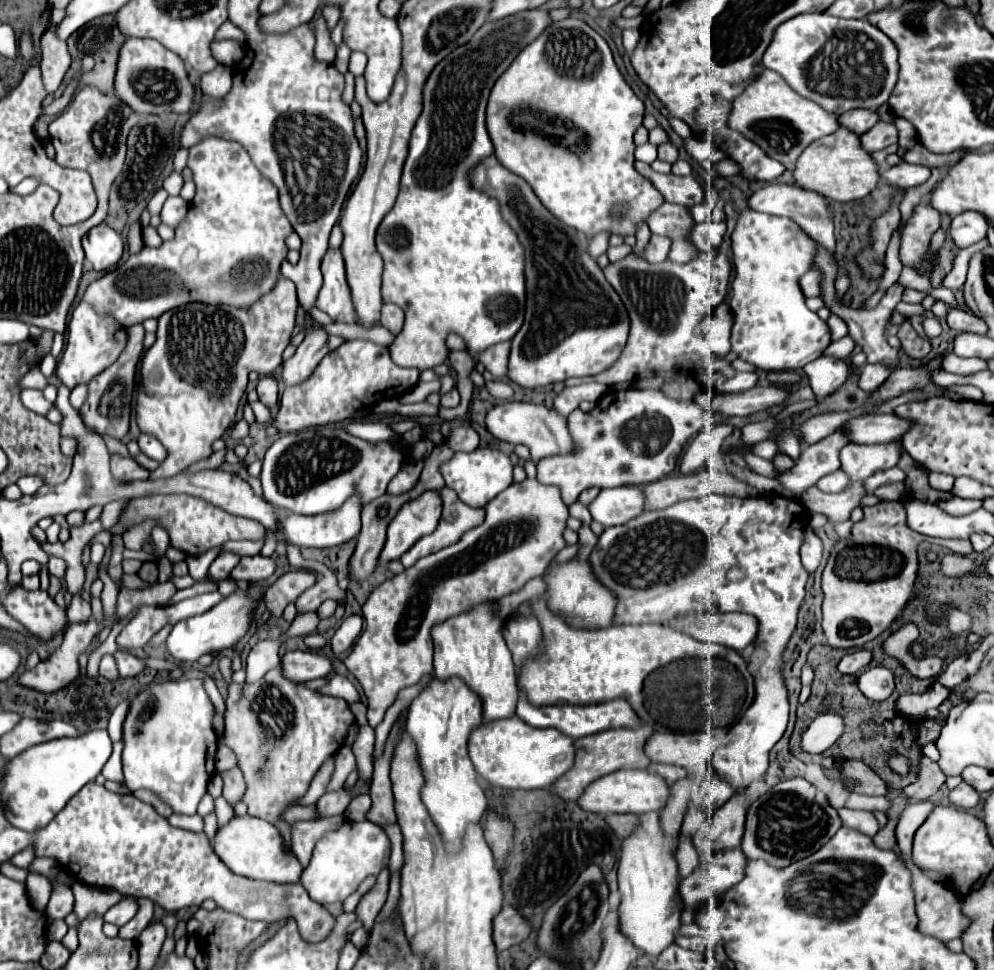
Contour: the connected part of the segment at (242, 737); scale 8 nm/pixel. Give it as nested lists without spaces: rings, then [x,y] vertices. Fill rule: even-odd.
[[[278,667],[254,685],[236,685],[230,681],[226,731],[220,737],[220,745],[232,749],[236,765],[244,773],[246,791],[242,801],[248,813],[274,823],[282,833],[286,849],[290,847],[290,825],[282,821],[284,809],[304,797],[320,765],[342,747],[352,723],[354,715],[344,699],[320,695],[302,683],[292,683]]]

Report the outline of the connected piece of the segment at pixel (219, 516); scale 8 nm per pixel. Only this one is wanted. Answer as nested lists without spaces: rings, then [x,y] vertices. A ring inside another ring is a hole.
[[[152,495],[152,497],[130,499],[126,503],[126,507],[122,509],[118,523],[122,523],[126,529],[130,529],[146,519],[154,519],[160,527],[164,527],[170,535],[170,545],[186,555],[202,555],[208,549],[220,547],[226,541],[240,541],[240,539],[260,541],[266,531],[254,519],[230,515],[230,513],[226,513],[202,499],[190,497],[190,495]]]

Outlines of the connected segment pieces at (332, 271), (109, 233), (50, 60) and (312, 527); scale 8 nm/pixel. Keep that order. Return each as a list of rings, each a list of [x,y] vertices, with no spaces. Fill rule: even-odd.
[[[328,249],[322,261],[324,285],[318,295],[318,309],[326,311],[334,321],[360,323],[354,313],[350,287],[346,285],[346,269],[340,249]]]
[[[100,223],[98,227],[92,227],[84,239],[82,239],[86,259],[92,263],[96,271],[108,271],[112,269],[124,251],[124,243],[120,233],[116,233],[106,223]]]
[[[50,29],[50,33],[46,31],[42,35],[40,51],[42,51],[40,69],[42,69],[44,87],[48,93],[54,93],[60,87],[60,83],[70,67],[70,53],[66,49],[66,43],[60,41],[52,29]]]
[[[352,497],[344,501],[342,509],[334,513],[322,513],[314,517],[288,515],[282,519],[284,533],[278,531],[278,541],[284,537],[298,547],[334,547],[350,541],[360,533],[360,511],[362,501]]]

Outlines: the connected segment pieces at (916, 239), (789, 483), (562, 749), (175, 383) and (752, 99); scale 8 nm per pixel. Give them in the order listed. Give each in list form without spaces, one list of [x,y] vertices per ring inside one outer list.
[[[916,205],[910,219],[906,219],[898,233],[900,233],[900,261],[904,267],[918,269],[924,261],[928,263],[926,275],[930,277],[938,251],[930,251],[930,239],[940,227],[940,213],[930,205]]]
[[[838,427],[834,435],[830,437],[824,437],[820,443],[814,443],[814,445],[808,445],[800,459],[796,461],[794,469],[786,471],[786,473],[780,473],[780,483],[800,495],[804,493],[808,487],[816,485],[816,481],[836,469],[840,469],[840,459],[838,459],[838,453],[840,449],[850,443],[850,439],[846,437],[846,433],[842,433],[844,429]]]
[[[518,715],[508,717],[502,721],[492,721],[490,725],[480,725],[470,735],[468,741],[468,753],[474,763],[476,773],[488,781],[492,787],[502,787],[502,789],[546,789],[550,787],[560,775],[564,775],[574,761],[574,743],[570,737],[562,735],[556,729],[536,729],[526,725]]]
[[[280,277],[276,287],[260,297],[250,309],[234,309],[228,305],[212,307],[204,303],[188,303],[184,307],[166,311],[158,319],[156,343],[144,353],[140,375],[144,395],[138,397],[136,419],[142,433],[150,433],[168,447],[168,457],[160,463],[158,469],[150,473],[150,479],[174,477],[196,461],[208,459],[212,455],[212,443],[220,439],[228,427],[234,423],[234,415],[240,403],[240,397],[248,385],[248,373],[260,371],[262,375],[274,373],[282,363],[282,353],[290,343],[298,311],[296,287],[292,281]]]
[[[764,69],[742,95],[732,103],[732,113],[728,125],[734,131],[740,131],[744,137],[754,141],[768,157],[780,161],[788,171],[794,169],[798,155],[816,139],[834,133],[838,129],[836,115],[826,113],[814,101],[806,101],[788,87],[788,83],[774,71]]]

